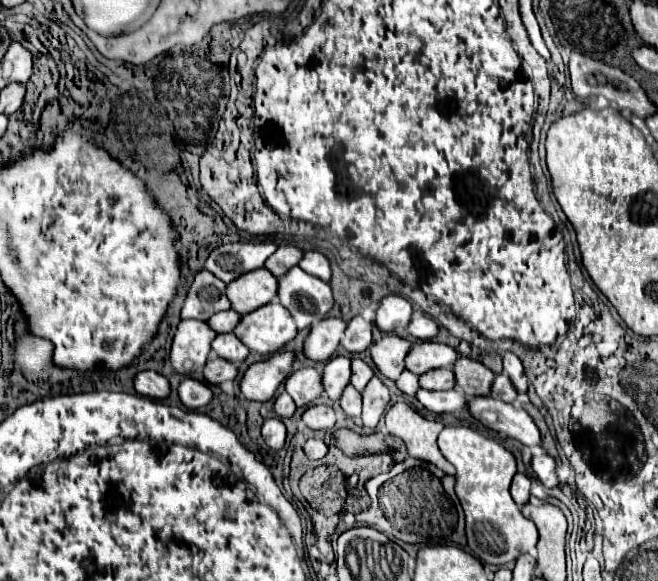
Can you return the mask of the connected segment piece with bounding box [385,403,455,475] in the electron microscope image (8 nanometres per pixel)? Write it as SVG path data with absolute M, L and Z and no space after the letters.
M395 403L385 413L385 427L391 435L403 439L403 443L407 445L409 457L429 461L439 469L443 469L445 473L455 475L453 465L441 455L437 447L437 435L443 429L441 423L421 417L407 403Z

